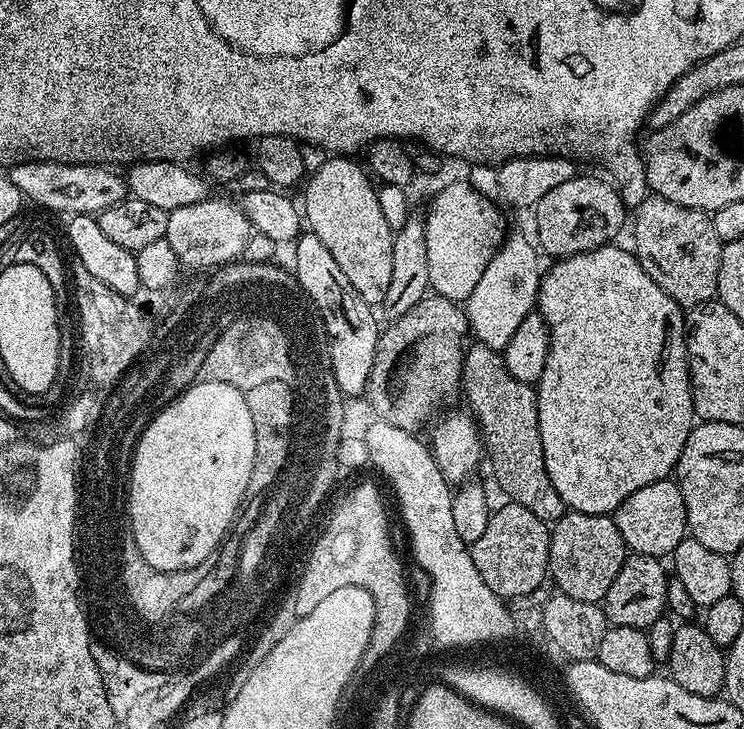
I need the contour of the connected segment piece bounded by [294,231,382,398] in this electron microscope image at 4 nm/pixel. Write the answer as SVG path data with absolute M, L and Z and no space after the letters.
M305 231L296 237L296 268L294 275L297 282L304 288L305 294L316 304L317 311L325 322L328 332L329 354L332 355L333 372L337 386L345 397L351 398L365 391L370 378L370 366L374 366L374 350L378 346L381 325L376 325L373 305L367 304L350 286L346 274L334 262L330 250L326 250L322 238Z

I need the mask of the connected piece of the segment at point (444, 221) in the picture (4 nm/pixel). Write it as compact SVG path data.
M463 179L448 184L432 200L424 216L426 262L430 262L428 282L431 291L457 302L467 301L478 286L478 278L490 266L494 254L506 239L504 216L496 209L497 201L483 196Z

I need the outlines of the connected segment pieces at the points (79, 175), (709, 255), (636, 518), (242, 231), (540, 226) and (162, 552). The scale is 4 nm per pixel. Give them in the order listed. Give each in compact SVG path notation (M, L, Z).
M31 160L29 164L13 164L10 179L18 186L25 201L33 200L48 212L65 212L65 217L96 216L110 206L129 199L128 182L119 171L102 164L63 164L49 160Z
M650 194L634 210L634 216L634 255L642 270L646 270L681 309L691 310L698 304L709 303L716 296L722 247L718 234L714 234L711 215Z
M672 478L650 482L650 486L634 490L634 494L626 498L626 502L616 507L614 519L618 534L622 534L622 542L628 547L629 553L668 558L678 546L678 542L688 536L686 502L682 502L682 490Z
M209 198L194 202L194 206L181 206L169 212L164 239L170 242L170 250L174 250L177 261L183 267L185 264L185 269L216 270L221 265L239 261L248 248L248 239L253 239L253 236L252 223L246 218L239 203L231 204L228 200Z
M577 174L570 178L570 182L562 182L562 186L554 186L550 194L545 194L536 204L534 215L537 236L535 239L543 255L563 258L613 243L624 224L626 209L620 193L609 181L607 184L596 176Z
M223 382L203 383L201 385L192 384L185 388L180 395L180 404L176 404L176 409L170 410L169 416L161 418L158 421L158 426L153 426L151 434L144 436L142 459L136 460L137 489L135 490L134 514L130 517L133 536L136 539L135 551L150 566L154 566L158 570L173 572L174 570L186 570L187 568L198 566L199 563L207 559L211 552L220 547L222 541L228 536L230 529L233 527L233 523L241 510L247 494L247 483L250 482L250 474L254 469L254 462L254 421L247 405L245 393Z

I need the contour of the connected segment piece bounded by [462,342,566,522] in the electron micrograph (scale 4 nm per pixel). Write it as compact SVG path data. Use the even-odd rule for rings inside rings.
M472 342L464 350L464 379L462 392L468 395L467 411L480 430L486 460L492 463L492 476L505 492L507 499L526 506L534 518L555 522L564 517L566 505L562 494L554 490L550 474L546 474L546 458L542 450L542 430L538 426L538 402L535 387L518 382L504 365L497 349Z

